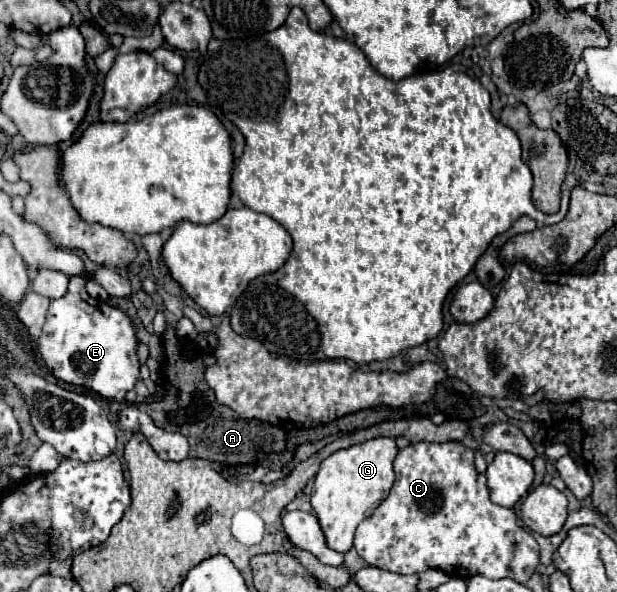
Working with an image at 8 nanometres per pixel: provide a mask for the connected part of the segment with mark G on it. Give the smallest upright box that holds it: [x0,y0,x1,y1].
[311,436,399,552]

